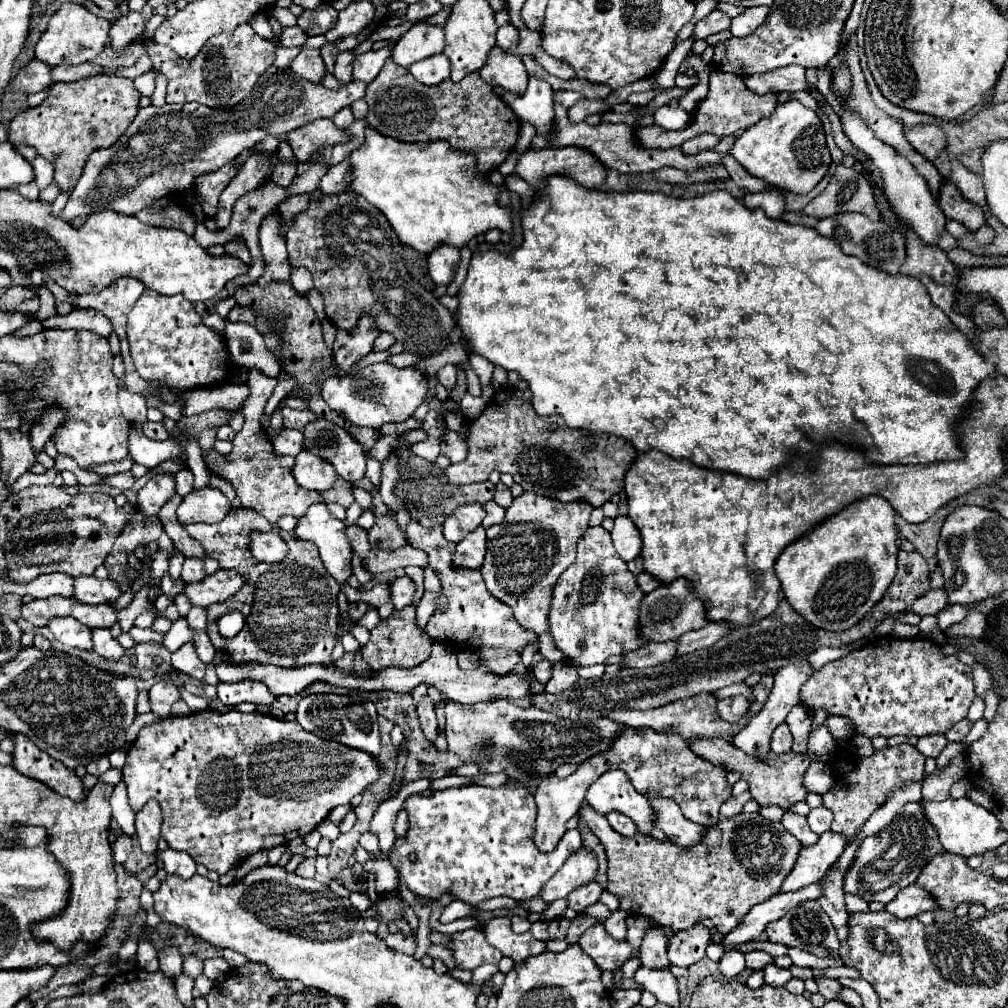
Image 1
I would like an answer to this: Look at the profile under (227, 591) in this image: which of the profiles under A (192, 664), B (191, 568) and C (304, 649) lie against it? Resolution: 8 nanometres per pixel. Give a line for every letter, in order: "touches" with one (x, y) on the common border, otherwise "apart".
A: apart
B: touches (197, 582)
C: touches (236, 592)

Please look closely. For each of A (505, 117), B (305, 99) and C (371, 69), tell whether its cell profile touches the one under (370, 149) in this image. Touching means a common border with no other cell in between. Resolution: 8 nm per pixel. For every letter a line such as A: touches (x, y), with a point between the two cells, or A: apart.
A: touches (431, 140)
B: apart
C: apart

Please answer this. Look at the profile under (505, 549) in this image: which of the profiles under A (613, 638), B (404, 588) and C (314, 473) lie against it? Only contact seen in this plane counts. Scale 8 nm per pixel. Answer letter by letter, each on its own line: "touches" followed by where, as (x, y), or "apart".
A: touches (561, 575)
B: apart
C: apart

